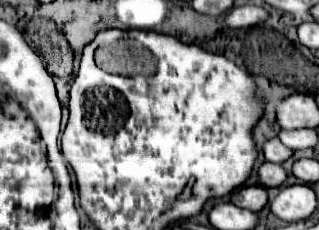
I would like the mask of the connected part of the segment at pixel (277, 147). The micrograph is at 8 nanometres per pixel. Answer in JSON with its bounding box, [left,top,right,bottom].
[262,137,292,163]

